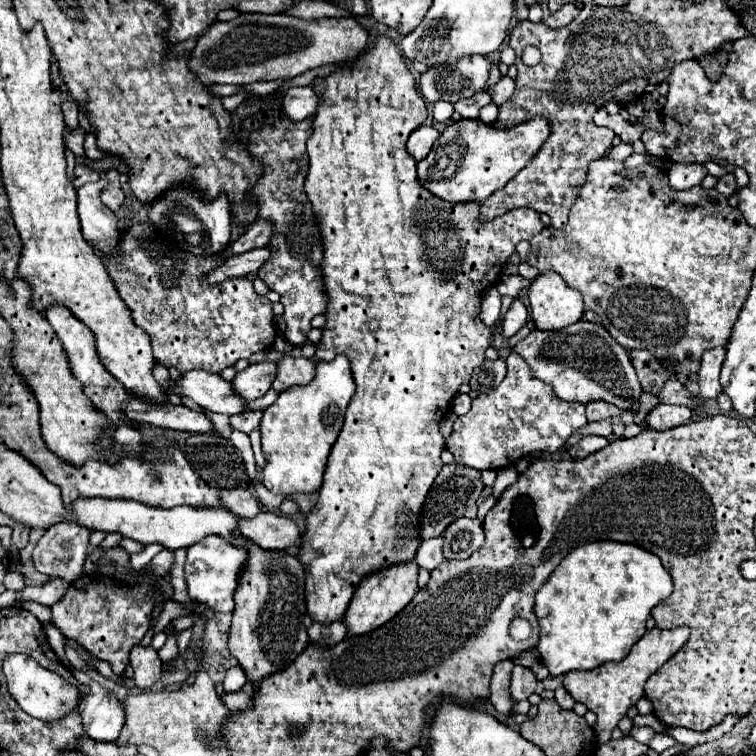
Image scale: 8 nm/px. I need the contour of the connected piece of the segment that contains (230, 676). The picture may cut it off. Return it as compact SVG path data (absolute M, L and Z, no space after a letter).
M230 668L224 678L224 692L240 692L244 684L246 684L246 676L242 668Z

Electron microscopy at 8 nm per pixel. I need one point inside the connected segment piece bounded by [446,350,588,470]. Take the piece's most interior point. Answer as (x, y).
(523, 415)

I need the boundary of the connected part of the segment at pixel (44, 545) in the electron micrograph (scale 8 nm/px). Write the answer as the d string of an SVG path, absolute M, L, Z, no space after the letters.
M74 522L50 526L34 548L34 568L50 578L74 582L82 576L82 566L90 552L88 538L90 530Z

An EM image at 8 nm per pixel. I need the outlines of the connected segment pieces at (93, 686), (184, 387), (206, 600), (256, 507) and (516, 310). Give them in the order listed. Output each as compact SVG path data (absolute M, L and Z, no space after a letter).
M90 682L90 694L80 702L84 730L100 742L116 742L124 726L124 708L120 700L96 682Z
M192 370L180 378L180 384L174 384L172 380L170 380L170 384L172 384L172 392L176 392L180 396L184 394L184 396L192 398L194 402L198 402L202 408L208 408L208 410L218 412L218 414L232 416L232 414L242 414L248 408L248 402L242 400L242 396L238 396L234 392L232 384L228 380L224 380L220 374L212 374L212 372L204 372L204 370Z
M208 536L206 540L194 544L188 548L186 558L186 582L188 582L188 594L212 608L214 612L232 612L234 610L234 592L238 588L240 572L246 566L246 550L236 548L232 544L226 544L224 540L218 540L216 536Z
M244 488L220 490L218 498L226 508L230 508L232 512L236 512L240 516L246 516L246 518L252 518L260 512L260 504L250 490L244 490Z
M516 300L516 302L508 308L508 312L506 312L506 316L504 316L502 336L504 336L504 338L514 336L514 334L526 324L526 316L528 316L526 306L524 306L520 300Z

